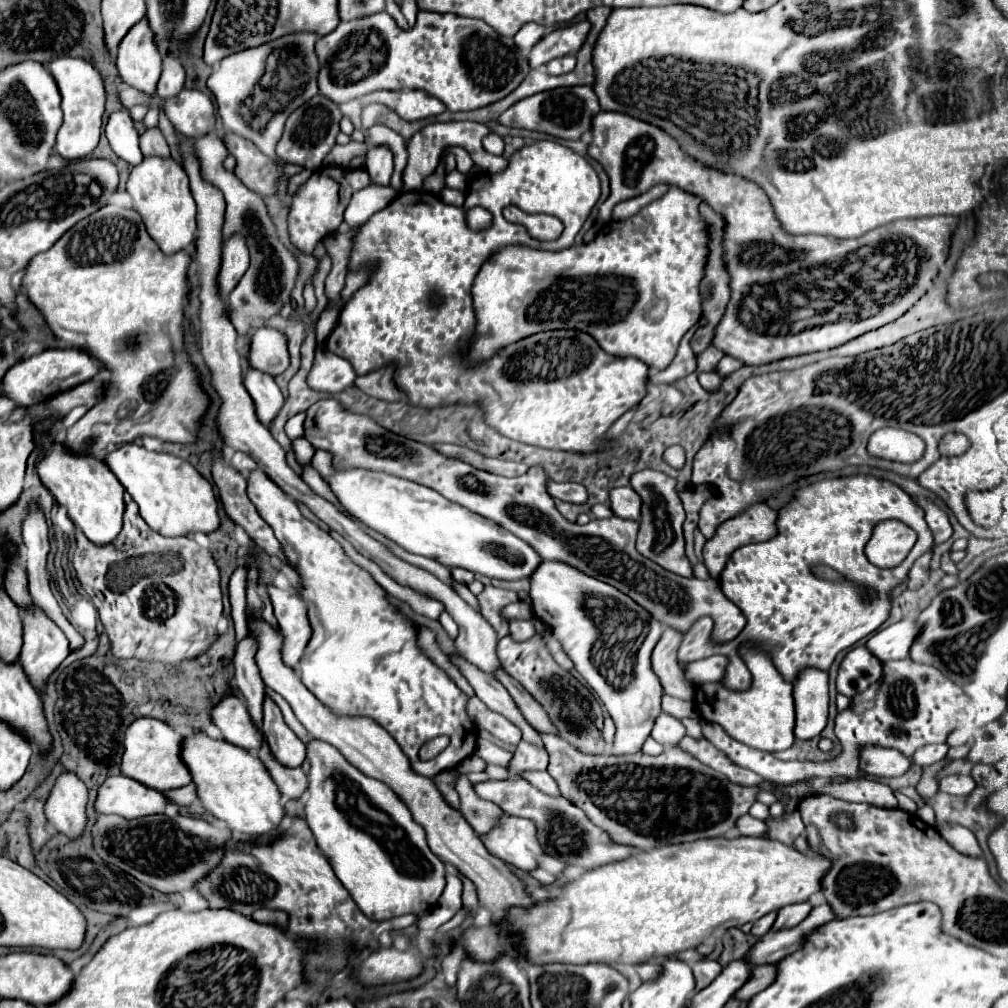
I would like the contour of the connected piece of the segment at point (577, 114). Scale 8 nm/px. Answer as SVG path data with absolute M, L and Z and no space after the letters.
M574 86L574 88L556 88L550 92L540 92L536 96L528 96L526 100L516 102L510 110L506 110L498 122L502 126L512 128L526 128L536 132L546 132L556 138L578 140L586 130L592 126L592 118L600 112L598 98L592 86Z

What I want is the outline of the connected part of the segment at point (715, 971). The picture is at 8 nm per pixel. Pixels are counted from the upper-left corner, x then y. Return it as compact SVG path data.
M700 960L694 964L694 978L696 978L696 992L704 990L712 984L712 980L722 972L722 966L716 960Z

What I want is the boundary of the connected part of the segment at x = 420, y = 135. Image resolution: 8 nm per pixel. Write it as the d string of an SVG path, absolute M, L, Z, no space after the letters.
M452 121L446 124L428 124L426 128L422 128L420 132L416 132L412 136L412 140L408 142L408 164L404 168L402 174L402 192L408 190L420 190L422 182L426 176L430 176L436 170L436 162L440 162L440 152L446 146L462 146L470 152L474 164L487 173L497 173L507 167L507 160L503 156L495 156L488 154L482 146L482 139L491 132L491 130L482 123L473 121Z

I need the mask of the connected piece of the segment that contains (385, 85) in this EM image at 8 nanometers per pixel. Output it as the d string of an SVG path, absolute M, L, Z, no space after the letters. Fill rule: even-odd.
M418 10L416 26L410 30L400 30L386 12L356 18L350 22L340 22L332 34L318 38L316 56L320 62L320 94L330 98L334 104L342 104L376 90L420 88L426 90L430 96L442 100L448 110L468 112L506 98L522 84L522 80L530 72L528 56L514 44L512 38L500 36L482 20L462 18L454 14L438 14L430 10Z

